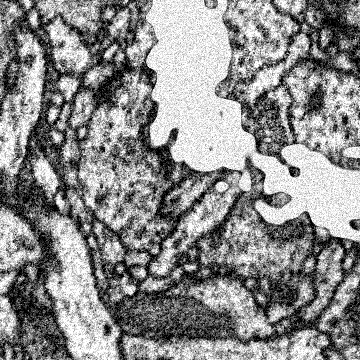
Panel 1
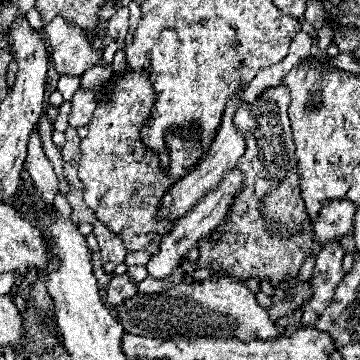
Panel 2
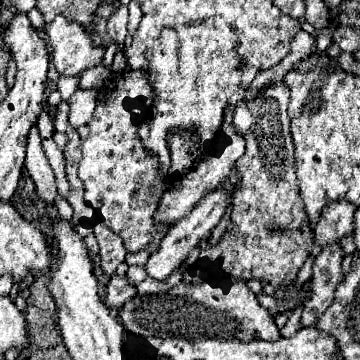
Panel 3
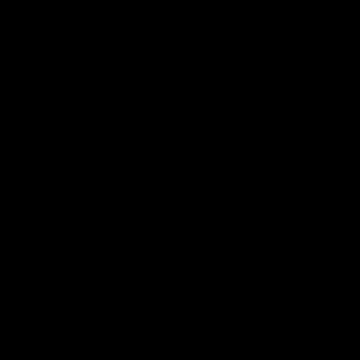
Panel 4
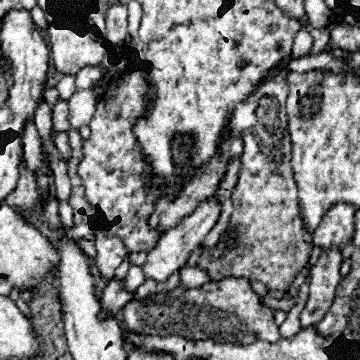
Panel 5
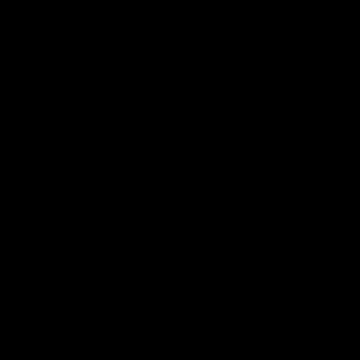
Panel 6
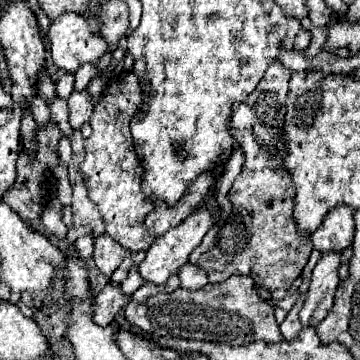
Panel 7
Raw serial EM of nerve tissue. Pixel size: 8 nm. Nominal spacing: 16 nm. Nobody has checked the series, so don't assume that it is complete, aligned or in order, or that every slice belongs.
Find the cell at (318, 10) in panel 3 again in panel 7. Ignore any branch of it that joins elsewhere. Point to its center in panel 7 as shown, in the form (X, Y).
(321, 15)

